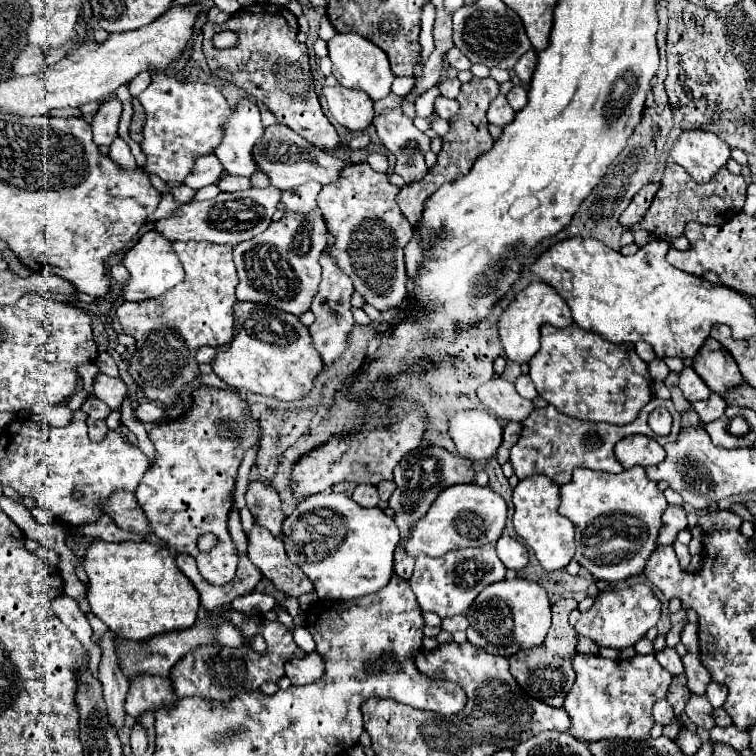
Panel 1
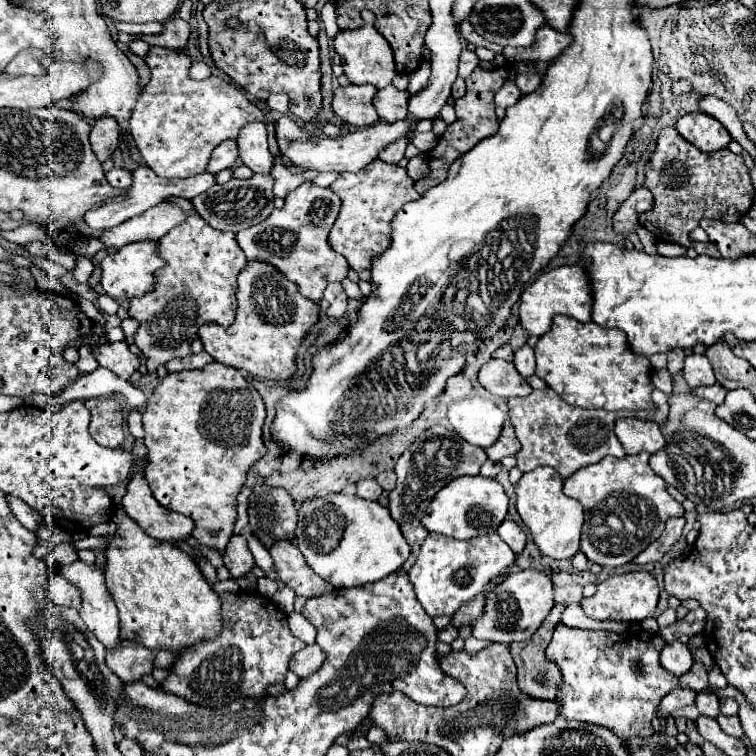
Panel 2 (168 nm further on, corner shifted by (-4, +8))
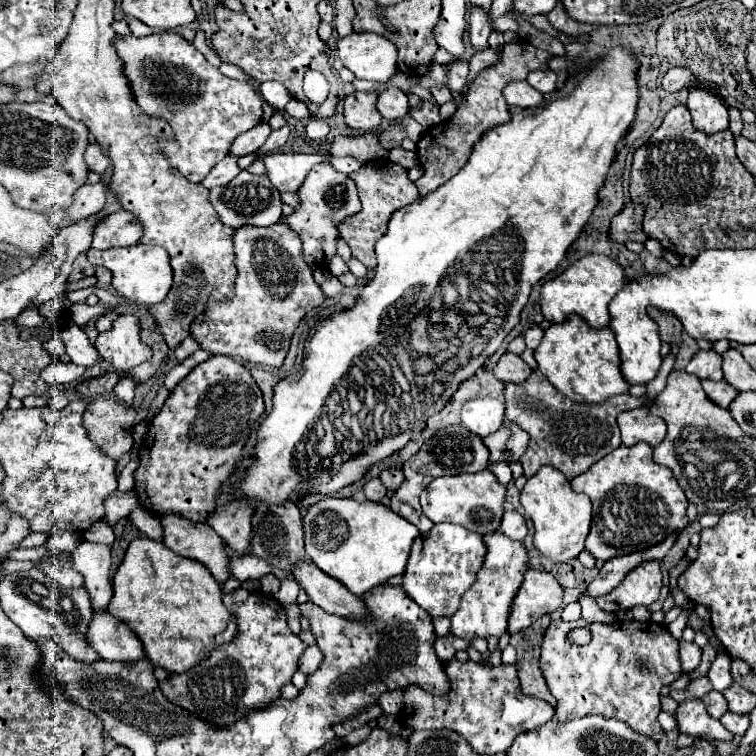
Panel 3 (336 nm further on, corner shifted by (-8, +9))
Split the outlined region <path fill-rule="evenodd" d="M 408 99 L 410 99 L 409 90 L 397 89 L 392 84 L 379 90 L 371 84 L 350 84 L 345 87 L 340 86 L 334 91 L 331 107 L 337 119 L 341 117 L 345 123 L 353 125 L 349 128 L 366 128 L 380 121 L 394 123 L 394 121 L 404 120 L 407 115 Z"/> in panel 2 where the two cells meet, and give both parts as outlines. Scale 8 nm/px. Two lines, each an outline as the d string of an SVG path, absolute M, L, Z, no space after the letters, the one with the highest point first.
M350 84L345 87L338 87L331 98L332 110L333 114L337 119L341 117L345 123L349 123L349 128L366 128L371 127L373 124L377 124L380 122L380 118L378 116L377 110L373 107L372 99L375 97L375 92L378 90L374 88L371 84L363 84L363 85L354 85Z
M389 84L388 87L375 92L372 103L382 122L394 123L394 121L405 119L408 99L410 99L409 90L406 88L405 90L397 89Z

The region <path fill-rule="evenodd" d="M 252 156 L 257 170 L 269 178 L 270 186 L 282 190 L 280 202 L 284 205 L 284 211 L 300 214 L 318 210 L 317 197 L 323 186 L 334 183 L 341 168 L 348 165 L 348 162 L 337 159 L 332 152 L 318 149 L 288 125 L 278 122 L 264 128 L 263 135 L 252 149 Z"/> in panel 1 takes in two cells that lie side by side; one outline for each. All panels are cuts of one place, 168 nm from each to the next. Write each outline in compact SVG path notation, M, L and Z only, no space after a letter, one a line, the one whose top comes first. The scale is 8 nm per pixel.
M278 122L264 128L263 135L252 149L252 156L257 170L265 173L269 178L270 186L282 192L297 188L310 180L315 180L323 186L332 184L337 180L341 168L348 165L348 162L337 159L332 152L318 149L317 146L311 145L304 137L295 133L288 125Z
M315 180L306 181L297 188L282 192L280 202L286 212L307 214L318 210L317 197L322 190L323 184Z

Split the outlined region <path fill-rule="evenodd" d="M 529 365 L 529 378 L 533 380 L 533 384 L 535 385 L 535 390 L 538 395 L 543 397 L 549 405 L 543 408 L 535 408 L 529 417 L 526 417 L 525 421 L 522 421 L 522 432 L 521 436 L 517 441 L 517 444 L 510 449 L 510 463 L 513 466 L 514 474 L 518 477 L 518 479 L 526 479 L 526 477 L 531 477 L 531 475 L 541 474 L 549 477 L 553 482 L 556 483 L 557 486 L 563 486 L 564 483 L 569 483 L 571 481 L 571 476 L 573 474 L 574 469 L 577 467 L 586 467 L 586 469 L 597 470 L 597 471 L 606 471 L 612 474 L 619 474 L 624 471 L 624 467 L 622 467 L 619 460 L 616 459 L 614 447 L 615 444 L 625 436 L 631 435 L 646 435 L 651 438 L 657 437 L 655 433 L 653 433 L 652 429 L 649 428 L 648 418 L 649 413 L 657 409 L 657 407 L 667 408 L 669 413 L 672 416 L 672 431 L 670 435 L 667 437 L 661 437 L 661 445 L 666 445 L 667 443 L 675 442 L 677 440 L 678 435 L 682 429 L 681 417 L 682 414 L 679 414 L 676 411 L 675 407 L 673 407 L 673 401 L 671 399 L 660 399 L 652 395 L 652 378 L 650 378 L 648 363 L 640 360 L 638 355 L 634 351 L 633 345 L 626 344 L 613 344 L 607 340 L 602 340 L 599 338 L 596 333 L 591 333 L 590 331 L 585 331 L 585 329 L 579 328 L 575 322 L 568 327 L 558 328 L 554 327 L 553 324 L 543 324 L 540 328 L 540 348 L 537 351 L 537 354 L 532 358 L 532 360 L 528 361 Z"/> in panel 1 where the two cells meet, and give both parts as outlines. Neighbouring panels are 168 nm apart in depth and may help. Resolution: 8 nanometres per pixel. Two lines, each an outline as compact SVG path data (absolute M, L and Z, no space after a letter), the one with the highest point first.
M575 322L563 328L543 324L540 328L539 351L528 361L528 365L528 376L533 380L538 395L561 413L583 421L626 425L639 416L641 409L653 398L653 380L650 378L648 363L638 358L633 345L613 344L602 340L596 333L579 328Z
M653 396L649 403L641 409L631 423L626 425L615 425L609 422L583 421L570 415L565 415L557 410L554 405L547 405L543 408L535 408L525 421L522 421L521 436L517 444L510 449L510 463L513 466L514 474L518 479L526 479L531 475L541 474L549 477L557 486L563 486L564 483L571 481L574 469L577 467L586 467L586 469L606 471L612 474L619 474L624 471L619 460L616 459L614 447L615 444L625 436L646 435L651 438L657 437L649 428L649 413L657 407L667 408L672 416L672 431L667 437L661 437L661 445L675 442L682 429L681 417L673 407L671 399L660 399Z

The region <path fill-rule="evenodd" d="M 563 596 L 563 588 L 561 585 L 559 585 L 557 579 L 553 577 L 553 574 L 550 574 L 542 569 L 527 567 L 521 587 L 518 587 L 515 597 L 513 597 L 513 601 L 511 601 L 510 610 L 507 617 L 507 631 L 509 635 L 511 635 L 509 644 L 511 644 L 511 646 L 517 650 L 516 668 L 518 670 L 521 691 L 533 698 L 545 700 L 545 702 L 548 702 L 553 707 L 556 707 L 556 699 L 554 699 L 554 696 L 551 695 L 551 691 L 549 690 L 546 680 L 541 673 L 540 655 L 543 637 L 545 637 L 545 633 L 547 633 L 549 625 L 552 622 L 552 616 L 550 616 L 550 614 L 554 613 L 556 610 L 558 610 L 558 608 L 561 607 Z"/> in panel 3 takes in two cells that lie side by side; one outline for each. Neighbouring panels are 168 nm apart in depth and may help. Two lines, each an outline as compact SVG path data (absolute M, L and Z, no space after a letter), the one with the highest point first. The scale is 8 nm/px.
M527 567L521 587L511 601L507 617L509 635L527 631L539 618L554 613L561 607L563 596L563 588L553 574Z
M544 615L527 628L527 631L510 634L509 644L517 650L516 668L521 691L556 707L556 699L551 695L540 670L541 644L551 622L552 616Z

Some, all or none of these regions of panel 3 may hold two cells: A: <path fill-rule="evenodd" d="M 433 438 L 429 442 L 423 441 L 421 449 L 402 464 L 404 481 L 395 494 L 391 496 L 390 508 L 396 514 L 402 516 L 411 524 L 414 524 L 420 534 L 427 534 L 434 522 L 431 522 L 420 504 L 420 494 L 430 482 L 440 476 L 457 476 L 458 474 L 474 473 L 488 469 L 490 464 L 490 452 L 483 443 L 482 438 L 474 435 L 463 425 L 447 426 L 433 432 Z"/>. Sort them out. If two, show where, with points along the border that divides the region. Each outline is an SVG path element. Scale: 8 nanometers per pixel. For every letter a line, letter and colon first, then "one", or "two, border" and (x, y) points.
A: one

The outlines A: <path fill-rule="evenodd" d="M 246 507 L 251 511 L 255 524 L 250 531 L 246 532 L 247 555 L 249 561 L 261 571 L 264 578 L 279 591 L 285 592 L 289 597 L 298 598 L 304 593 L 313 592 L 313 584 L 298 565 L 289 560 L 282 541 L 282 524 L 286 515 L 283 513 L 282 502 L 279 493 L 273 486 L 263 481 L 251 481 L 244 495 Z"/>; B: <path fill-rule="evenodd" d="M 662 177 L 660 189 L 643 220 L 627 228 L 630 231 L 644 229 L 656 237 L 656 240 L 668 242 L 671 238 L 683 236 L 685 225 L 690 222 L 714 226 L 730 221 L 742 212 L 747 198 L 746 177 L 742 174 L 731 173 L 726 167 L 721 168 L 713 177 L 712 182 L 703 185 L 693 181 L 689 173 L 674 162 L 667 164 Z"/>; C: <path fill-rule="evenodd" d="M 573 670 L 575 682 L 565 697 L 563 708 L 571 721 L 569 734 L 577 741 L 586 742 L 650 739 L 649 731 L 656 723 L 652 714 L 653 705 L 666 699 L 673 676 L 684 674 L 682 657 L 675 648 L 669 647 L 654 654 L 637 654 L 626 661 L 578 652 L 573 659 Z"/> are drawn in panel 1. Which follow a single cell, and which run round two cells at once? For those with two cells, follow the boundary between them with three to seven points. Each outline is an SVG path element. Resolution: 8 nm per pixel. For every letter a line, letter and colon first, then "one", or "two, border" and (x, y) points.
A: two, border (255, 524), (265, 527), (274, 535), (281, 536)
B: one
C: two, border (654, 654), (656, 660), (674, 675)

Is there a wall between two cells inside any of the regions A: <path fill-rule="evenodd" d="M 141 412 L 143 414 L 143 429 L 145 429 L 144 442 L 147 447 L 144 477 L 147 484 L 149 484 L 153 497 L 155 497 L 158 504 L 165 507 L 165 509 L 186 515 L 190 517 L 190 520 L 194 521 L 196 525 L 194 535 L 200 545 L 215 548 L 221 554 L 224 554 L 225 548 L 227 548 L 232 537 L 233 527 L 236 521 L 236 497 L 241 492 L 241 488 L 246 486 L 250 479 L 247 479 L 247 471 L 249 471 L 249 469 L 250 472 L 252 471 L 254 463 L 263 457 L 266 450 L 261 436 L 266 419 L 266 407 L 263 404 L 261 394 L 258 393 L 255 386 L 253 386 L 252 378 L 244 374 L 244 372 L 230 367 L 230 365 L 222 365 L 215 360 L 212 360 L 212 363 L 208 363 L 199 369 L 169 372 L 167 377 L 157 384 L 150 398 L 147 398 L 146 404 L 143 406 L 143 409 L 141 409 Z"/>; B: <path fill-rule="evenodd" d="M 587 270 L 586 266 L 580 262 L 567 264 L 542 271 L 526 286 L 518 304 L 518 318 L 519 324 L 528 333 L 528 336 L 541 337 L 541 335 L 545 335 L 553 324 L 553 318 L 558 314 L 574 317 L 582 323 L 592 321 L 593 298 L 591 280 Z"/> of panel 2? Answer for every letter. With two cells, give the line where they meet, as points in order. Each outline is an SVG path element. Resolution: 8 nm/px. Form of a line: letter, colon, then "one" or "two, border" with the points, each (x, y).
A: one
B: one

